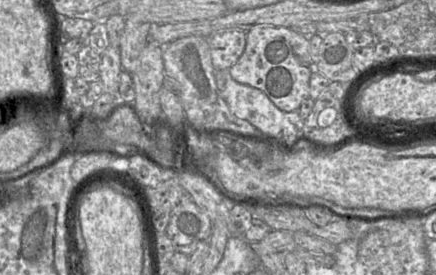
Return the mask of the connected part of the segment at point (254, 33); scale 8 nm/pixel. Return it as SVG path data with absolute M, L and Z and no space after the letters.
M257 25L246 32L246 46L237 62L229 68L230 75L238 83L261 90L277 108L285 112L297 111L301 103L309 98L309 81L314 71L309 54L309 38L289 27Z

